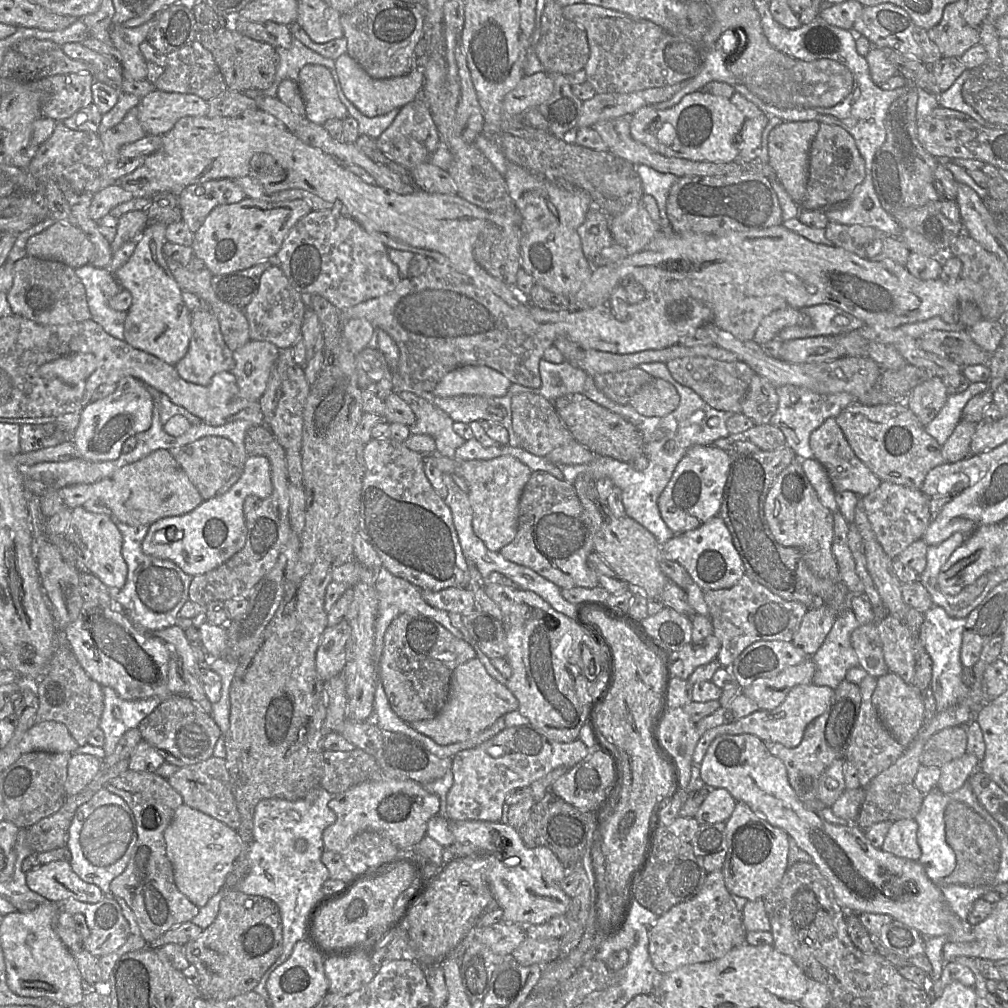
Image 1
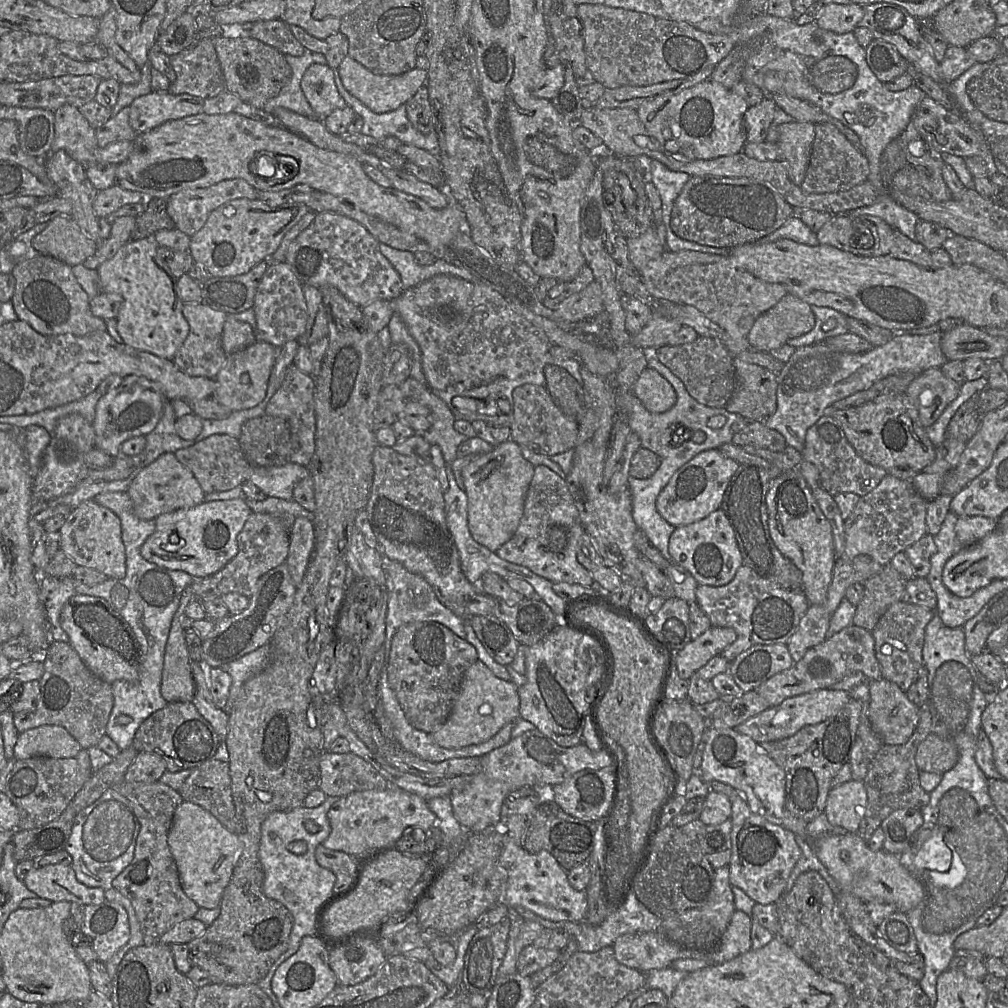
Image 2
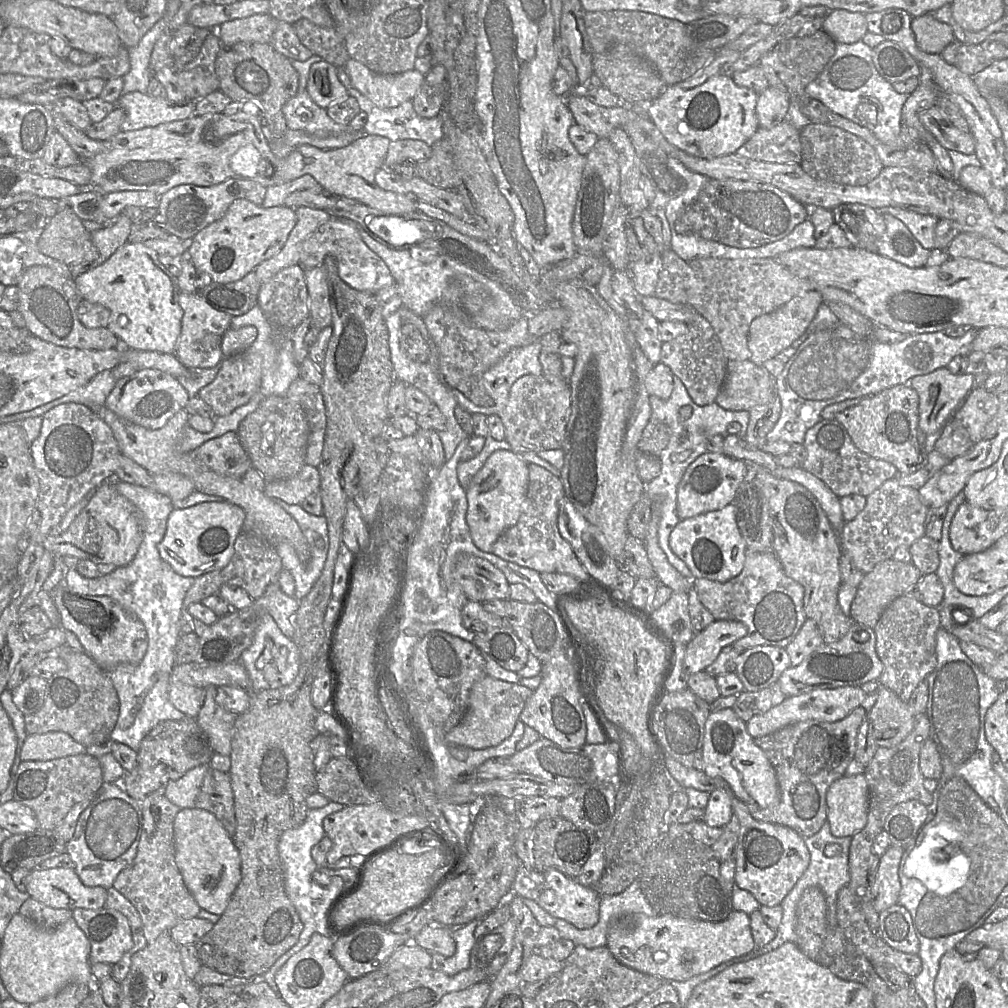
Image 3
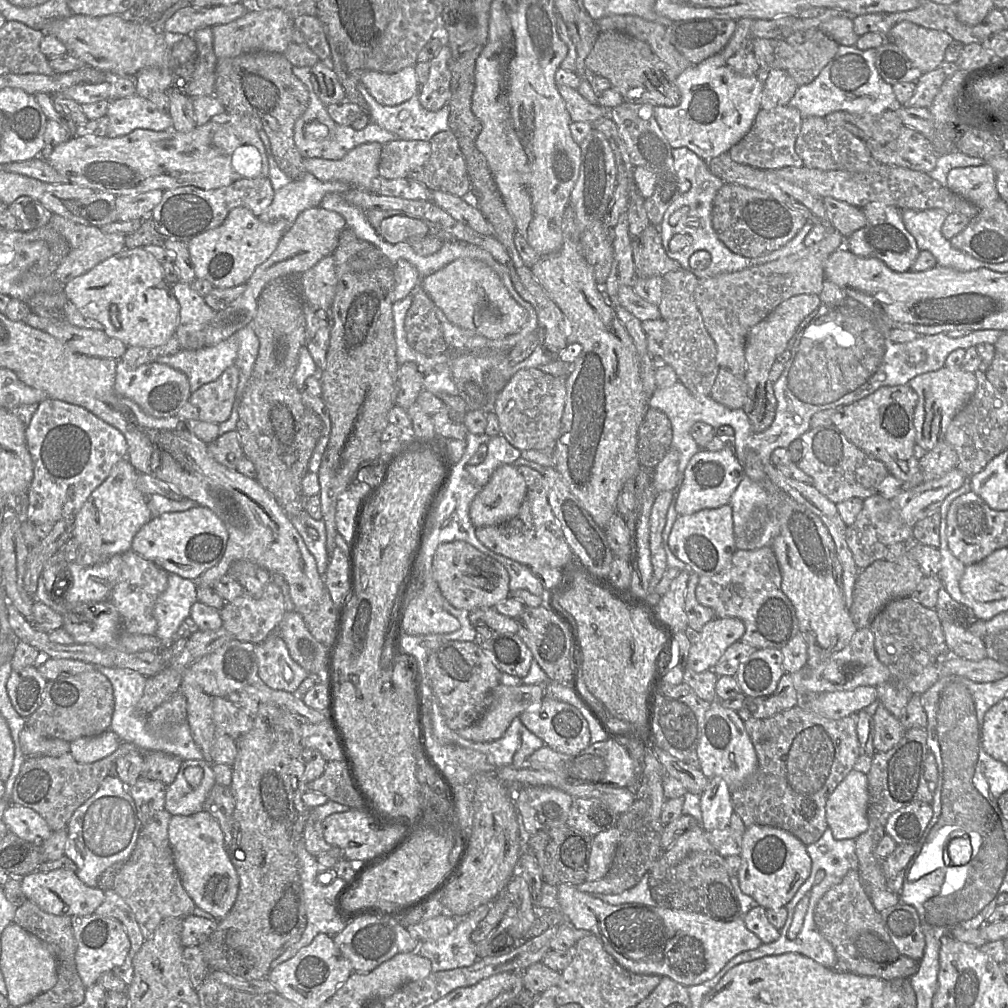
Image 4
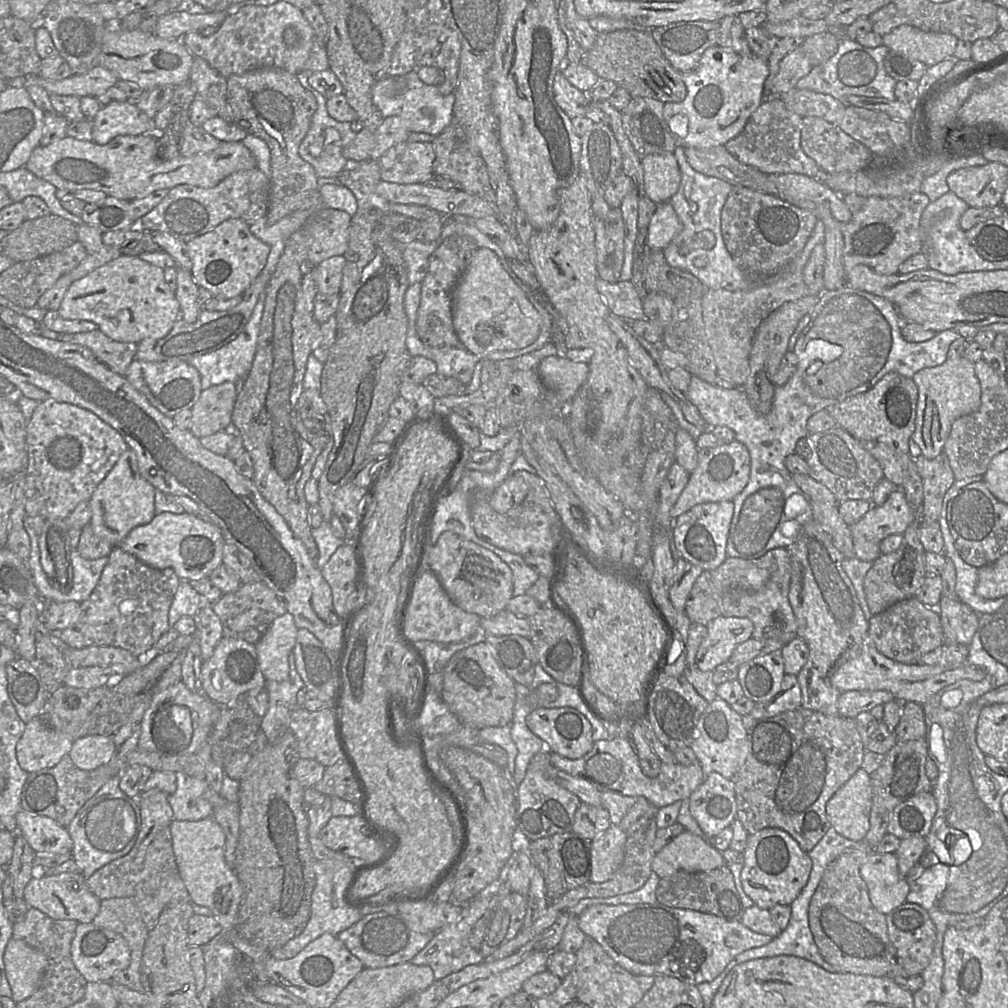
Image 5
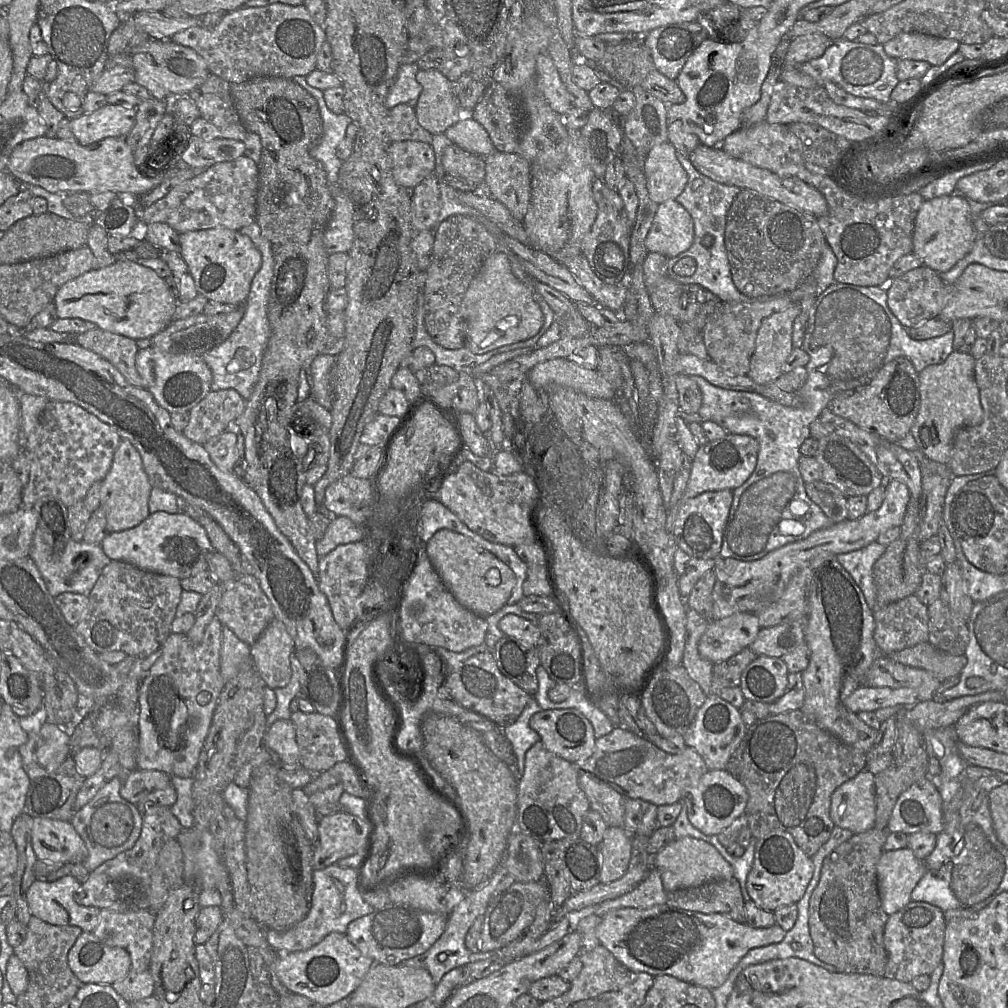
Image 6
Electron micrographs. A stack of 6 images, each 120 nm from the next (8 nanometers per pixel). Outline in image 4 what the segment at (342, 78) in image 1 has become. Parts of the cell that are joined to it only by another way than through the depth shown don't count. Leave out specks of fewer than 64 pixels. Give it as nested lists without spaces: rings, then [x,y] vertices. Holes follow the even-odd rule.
[[[415,66],[405,67],[396,73],[364,70],[360,81],[370,95],[385,106],[402,104],[419,93],[421,88]]]

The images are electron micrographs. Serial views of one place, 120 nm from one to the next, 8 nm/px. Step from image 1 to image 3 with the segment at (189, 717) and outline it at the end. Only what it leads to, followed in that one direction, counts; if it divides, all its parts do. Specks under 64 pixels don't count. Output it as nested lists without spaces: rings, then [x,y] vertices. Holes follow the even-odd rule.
[[[184,717],[181,720],[165,720],[158,723],[141,740],[137,753],[138,766],[149,769],[164,764],[168,780],[176,780],[185,772],[198,765],[208,765],[213,751],[208,739],[195,719]]]

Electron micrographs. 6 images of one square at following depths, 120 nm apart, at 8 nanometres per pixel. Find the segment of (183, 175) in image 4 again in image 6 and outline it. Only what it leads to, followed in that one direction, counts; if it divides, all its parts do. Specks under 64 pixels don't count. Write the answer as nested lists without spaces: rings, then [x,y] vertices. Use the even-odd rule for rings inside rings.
[[[42,136],[17,145],[10,155],[6,171],[20,183],[37,185],[61,195],[68,192],[93,194],[112,191],[123,197],[140,197],[177,173],[179,166],[166,171],[172,159],[168,159],[163,171],[155,177],[148,177],[135,165],[125,138],[106,137],[84,146],[75,138],[63,140]]]

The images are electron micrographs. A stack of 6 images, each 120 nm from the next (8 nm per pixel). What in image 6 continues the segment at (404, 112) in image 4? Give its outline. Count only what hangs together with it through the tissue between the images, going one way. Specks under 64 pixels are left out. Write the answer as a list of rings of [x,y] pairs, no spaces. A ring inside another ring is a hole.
[[[416,63],[400,66],[396,79],[385,99],[385,106],[391,110],[399,104],[416,107],[422,91],[421,85],[416,80],[419,68]]]

